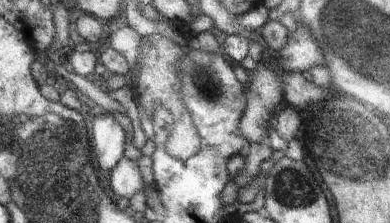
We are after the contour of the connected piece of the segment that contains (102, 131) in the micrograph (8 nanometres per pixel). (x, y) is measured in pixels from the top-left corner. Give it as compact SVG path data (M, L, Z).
M110 113L97 115L92 123L94 153L100 168L111 169L125 156L126 135L124 128Z

